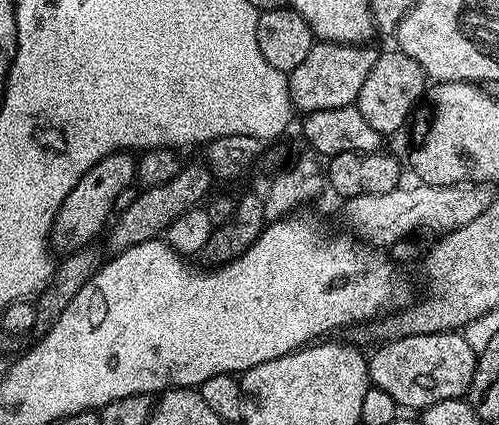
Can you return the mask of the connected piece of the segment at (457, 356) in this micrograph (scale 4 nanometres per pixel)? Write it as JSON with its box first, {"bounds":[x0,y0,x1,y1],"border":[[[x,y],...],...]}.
{"bounds":[367,331,478,409],"border":[[[439,331],[425,335],[407,335],[381,344],[373,355],[367,356],[368,378],[371,386],[388,393],[400,409],[423,409],[438,405],[438,401],[467,396],[478,353],[470,349],[470,345],[466,345],[463,334]]]}

